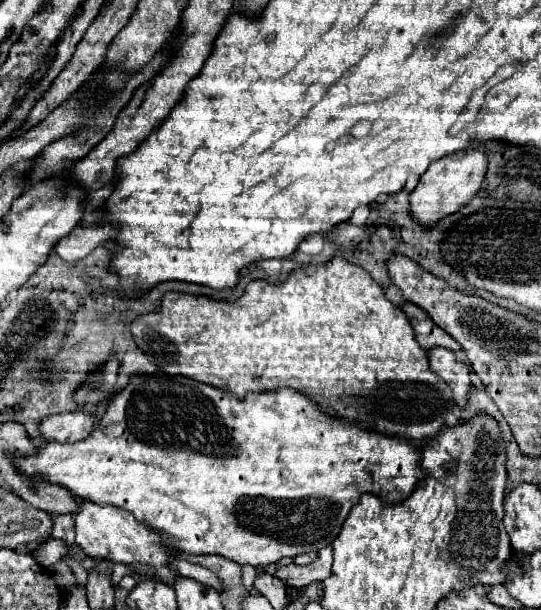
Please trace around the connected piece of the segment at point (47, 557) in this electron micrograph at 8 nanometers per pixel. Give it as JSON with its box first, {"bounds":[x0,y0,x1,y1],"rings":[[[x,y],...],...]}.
{"bounds":[33,540,71,568],"rings":[[[47,540],[47,544],[41,544],[33,550],[33,558],[45,566],[45,568],[51,568],[55,562],[59,562],[61,558],[65,558],[69,554],[71,546],[63,540]]]}

